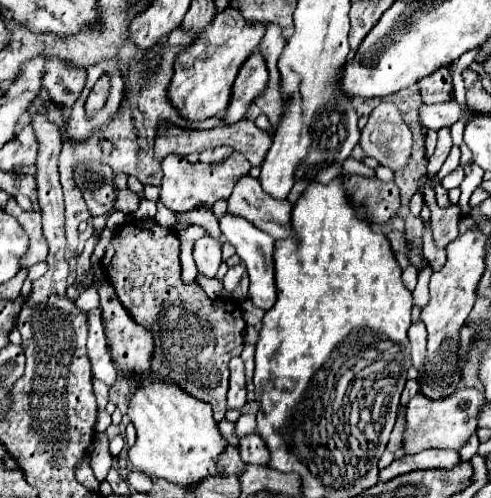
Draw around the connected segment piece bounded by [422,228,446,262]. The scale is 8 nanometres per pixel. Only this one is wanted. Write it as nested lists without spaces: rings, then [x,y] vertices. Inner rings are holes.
[[[424,228],[424,238],[422,240],[424,240],[424,256],[426,256],[426,260],[430,260],[430,262],[444,262],[446,260],[446,252],[434,246],[430,228]]]

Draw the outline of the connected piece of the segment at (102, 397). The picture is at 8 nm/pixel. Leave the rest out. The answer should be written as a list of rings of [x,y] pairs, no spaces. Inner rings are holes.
[[[94,380],[94,394],[98,400],[98,410],[104,410],[106,402],[108,402],[108,386],[100,380]]]

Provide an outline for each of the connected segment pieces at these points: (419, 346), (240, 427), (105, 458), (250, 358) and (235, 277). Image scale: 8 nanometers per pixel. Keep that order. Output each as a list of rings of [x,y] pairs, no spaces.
[[[416,322],[408,330],[408,338],[412,344],[412,364],[416,370],[422,370],[422,360],[426,358],[426,328],[422,322]]]
[[[243,414],[235,422],[235,432],[239,439],[255,432],[256,416],[253,414]]]
[[[104,432],[96,434],[96,438],[94,438],[94,450],[90,454],[90,466],[94,470],[94,476],[100,482],[106,478],[106,474],[108,474],[108,470],[112,466],[112,454],[108,450],[108,444],[110,442],[108,442],[108,438],[106,438]]]
[[[246,346],[244,348],[242,360],[244,360],[244,366],[246,366],[246,382],[250,382],[255,368],[255,346]]]
[[[238,264],[238,266],[232,266],[232,268],[228,268],[226,276],[222,278],[222,282],[224,282],[224,290],[226,290],[228,294],[232,294],[232,292],[234,292],[236,288],[238,288],[238,284],[240,284],[240,280],[242,280],[244,272],[246,272],[246,268],[244,268],[242,264]]]

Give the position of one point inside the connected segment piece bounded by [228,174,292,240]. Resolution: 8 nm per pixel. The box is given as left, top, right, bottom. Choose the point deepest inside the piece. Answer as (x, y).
(247, 199)

